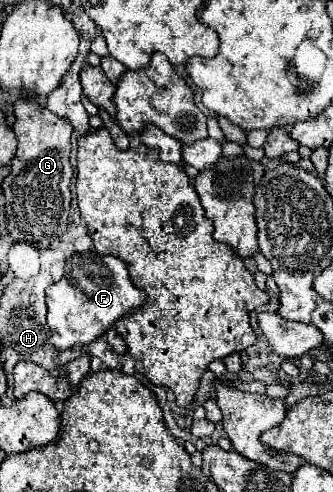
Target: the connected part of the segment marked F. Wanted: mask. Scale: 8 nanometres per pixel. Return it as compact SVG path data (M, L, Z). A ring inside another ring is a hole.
M77 253L67 261L65 265L65 275L59 283L53 283L47 289L47 325L51 329L51 343L55 349L71 349L73 345L87 345L99 335L105 333L119 317L123 317L127 311L137 309L145 301L145 293L133 287L127 271L123 271L123 261L117 261L115 257L103 257L99 253Z

